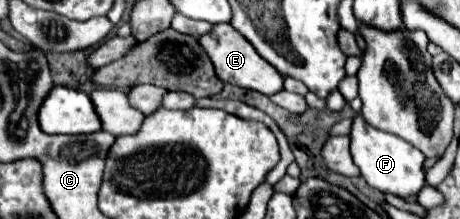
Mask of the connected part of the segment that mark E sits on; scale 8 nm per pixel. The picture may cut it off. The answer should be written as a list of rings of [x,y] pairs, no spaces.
[[[217,24],[213,26],[213,30],[205,36],[199,38],[201,46],[205,48],[205,52],[209,54],[217,76],[227,82],[227,84],[235,84],[247,90],[257,90],[265,96],[273,96],[277,92],[283,90],[281,80],[285,80],[267,60],[263,60],[257,50],[231,26],[231,24]]]

